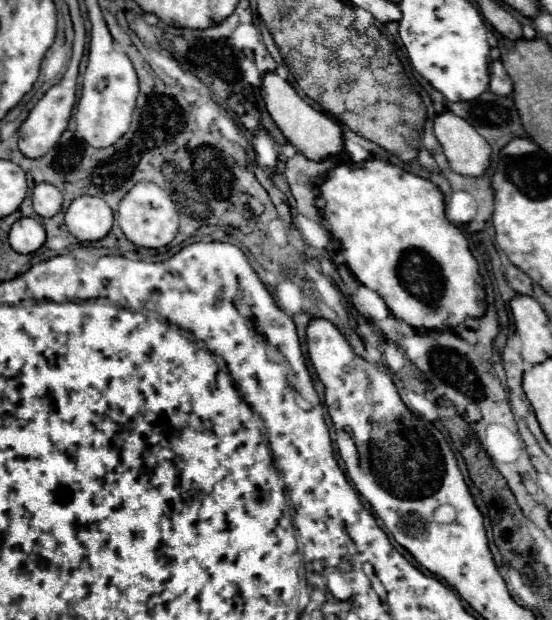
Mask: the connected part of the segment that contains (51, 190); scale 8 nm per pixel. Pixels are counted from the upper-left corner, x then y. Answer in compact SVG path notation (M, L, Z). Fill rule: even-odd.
M40 183L32 193L32 203L40 217L54 217L62 209L62 193L50 183Z

